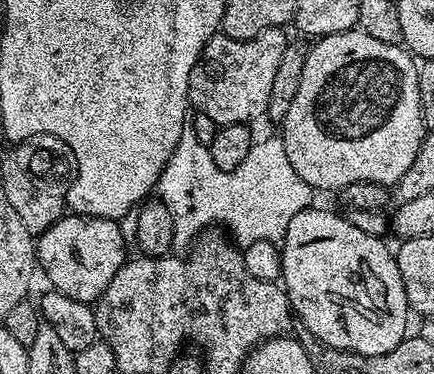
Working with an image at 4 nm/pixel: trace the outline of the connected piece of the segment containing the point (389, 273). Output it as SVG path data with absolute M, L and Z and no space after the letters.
M314 210L296 213L296 217L288 221L286 236L280 244L280 283L290 298L291 312L304 323L315 341L334 351L347 351L350 355L389 356L390 351L407 338L406 318L412 315L395 252L391 248L389 251L379 236L356 229L345 214L333 215L330 211Z

